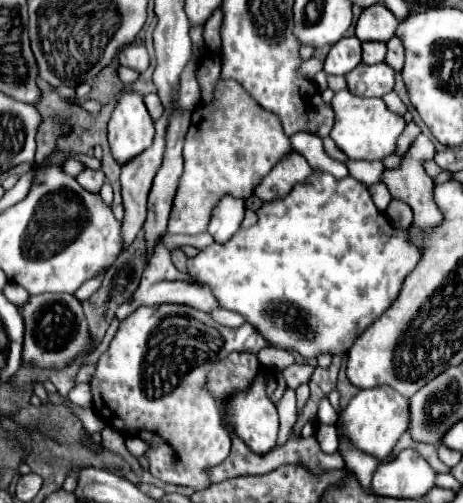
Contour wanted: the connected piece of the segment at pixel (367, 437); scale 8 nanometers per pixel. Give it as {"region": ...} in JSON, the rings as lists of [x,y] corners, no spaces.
{"region":[[[375,387],[359,391],[345,409],[341,409],[339,421],[337,421],[337,433],[349,443],[377,459],[383,459],[391,453],[397,439],[405,433],[405,427],[409,423],[409,401],[403,395],[397,395],[397,391],[391,391],[391,387]]]}

